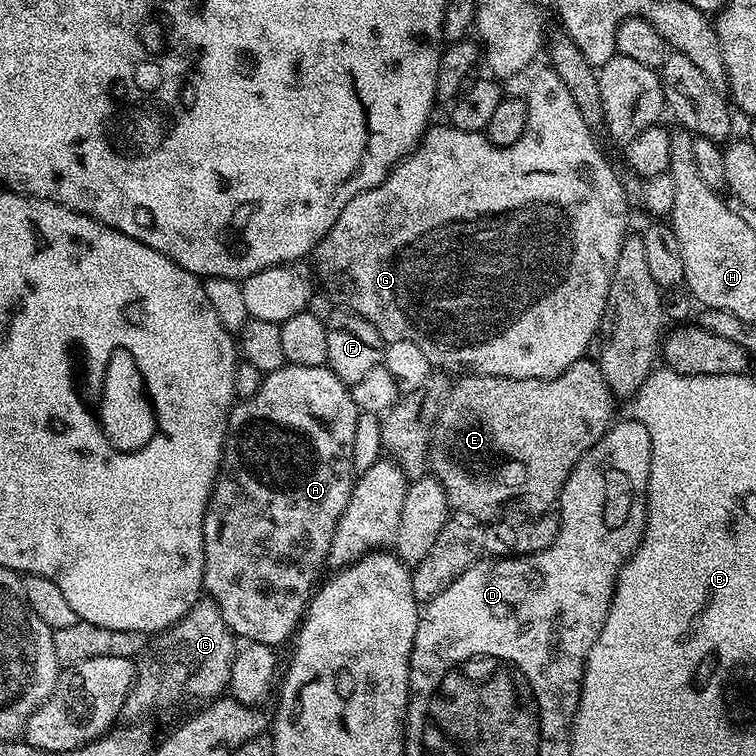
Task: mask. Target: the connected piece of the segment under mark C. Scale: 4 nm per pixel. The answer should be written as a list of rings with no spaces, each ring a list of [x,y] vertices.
[[[210,598],[197,600],[196,605],[188,611],[177,624],[171,624],[163,632],[157,632],[145,643],[144,651],[135,661],[136,679],[120,711],[121,717],[128,722],[148,718],[151,712],[159,708],[176,708],[187,700],[211,702],[225,695],[232,669],[232,659],[238,651],[237,637],[226,626],[216,603]]]

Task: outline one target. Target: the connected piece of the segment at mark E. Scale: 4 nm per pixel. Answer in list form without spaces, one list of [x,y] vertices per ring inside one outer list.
[[[592,358],[579,360],[574,362],[574,366],[562,370],[562,374],[558,374],[552,380],[519,380],[518,378],[506,378],[505,376],[482,376],[479,374],[464,374],[461,376],[464,377],[453,388],[451,385],[447,389],[446,395],[435,413],[434,427],[430,433],[428,446],[427,471],[435,476],[442,486],[442,490],[446,492],[449,509],[453,513],[465,512],[470,514],[475,520],[481,522],[491,522],[501,519],[502,514],[507,513],[504,511],[515,500],[520,500],[522,507],[529,508],[529,513],[551,513],[557,507],[560,491],[564,489],[566,478],[570,478],[570,470],[574,470],[574,466],[580,461],[582,454],[586,454],[586,450],[593,448],[607,434],[614,423],[614,417],[612,417],[614,397],[606,378],[602,374],[599,363]]]

